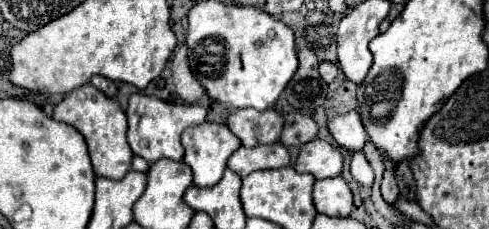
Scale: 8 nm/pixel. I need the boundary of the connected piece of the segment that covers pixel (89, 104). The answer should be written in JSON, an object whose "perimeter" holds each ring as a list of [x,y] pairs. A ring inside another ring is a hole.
{"perimeter":[[[83,85],[83,87],[77,87],[75,91],[71,91],[59,105],[55,105],[53,119],[75,127],[85,137],[89,155],[91,155],[91,163],[93,163],[93,171],[97,177],[121,179],[131,169],[133,153],[131,153],[127,137],[125,137],[127,115],[117,105],[117,101],[105,97],[93,85]]]}

